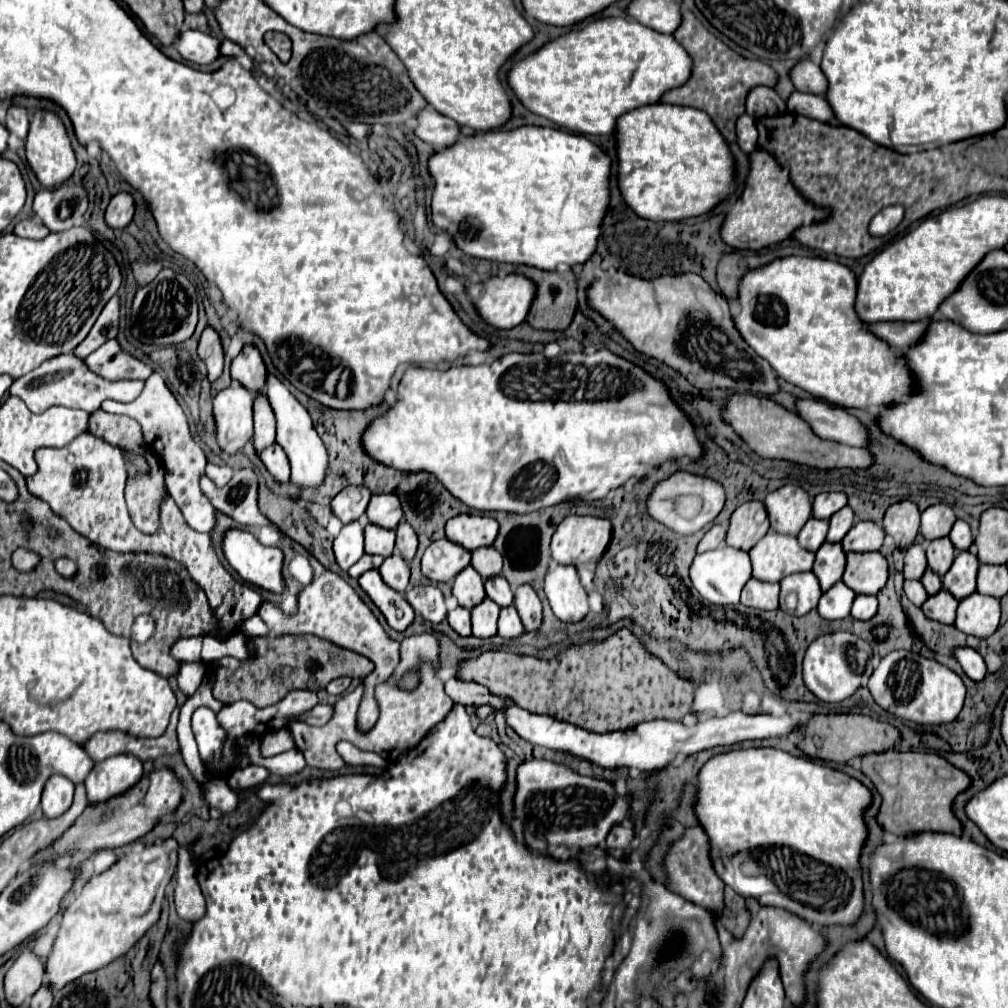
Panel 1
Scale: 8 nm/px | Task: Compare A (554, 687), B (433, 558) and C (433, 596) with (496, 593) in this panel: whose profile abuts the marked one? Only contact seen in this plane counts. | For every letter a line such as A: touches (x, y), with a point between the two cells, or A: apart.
A: apart
B: apart
C: apart

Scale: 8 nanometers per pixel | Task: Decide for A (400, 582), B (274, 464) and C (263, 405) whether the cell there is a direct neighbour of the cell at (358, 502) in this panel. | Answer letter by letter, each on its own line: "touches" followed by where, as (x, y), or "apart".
A: apart
B: apart
C: apart

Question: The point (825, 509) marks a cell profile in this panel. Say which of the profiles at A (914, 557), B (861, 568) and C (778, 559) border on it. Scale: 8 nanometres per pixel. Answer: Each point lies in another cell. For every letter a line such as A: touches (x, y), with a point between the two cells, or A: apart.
A: apart
B: apart
C: apart

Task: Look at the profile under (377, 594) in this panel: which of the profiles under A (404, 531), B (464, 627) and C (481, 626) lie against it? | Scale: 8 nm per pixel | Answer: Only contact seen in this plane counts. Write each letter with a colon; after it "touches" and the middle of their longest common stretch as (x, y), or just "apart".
A: apart
B: apart
C: apart

